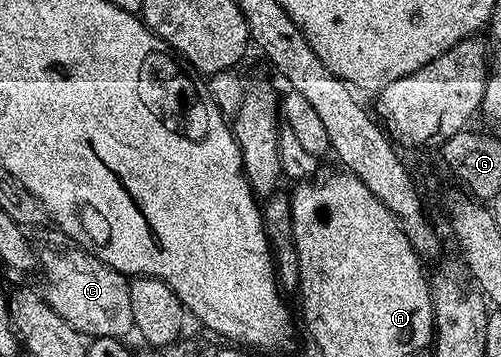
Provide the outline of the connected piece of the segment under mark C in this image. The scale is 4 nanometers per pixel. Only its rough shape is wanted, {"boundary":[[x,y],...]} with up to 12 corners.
{"boundary":[[45,252],[43,298],[89,339],[127,339],[129,279],[92,254]]}

